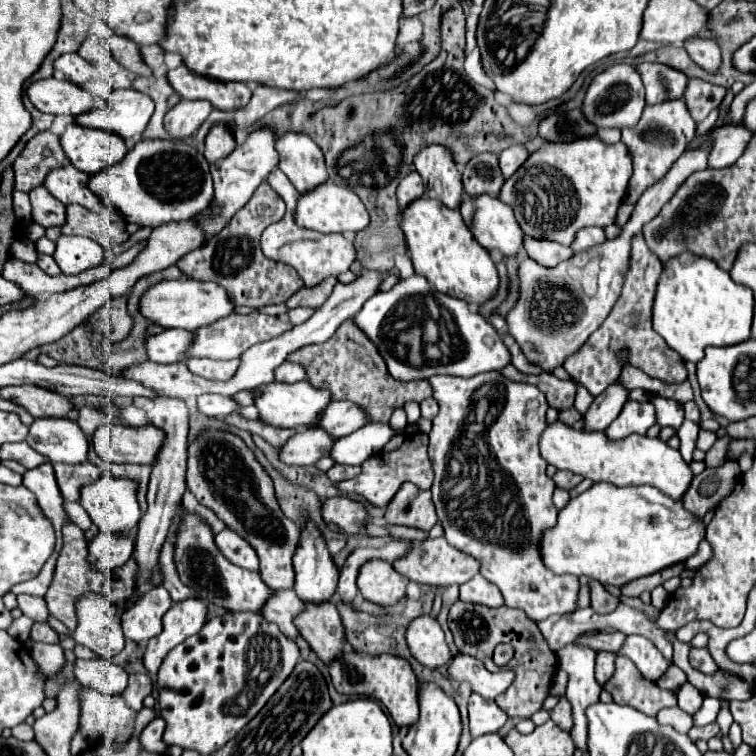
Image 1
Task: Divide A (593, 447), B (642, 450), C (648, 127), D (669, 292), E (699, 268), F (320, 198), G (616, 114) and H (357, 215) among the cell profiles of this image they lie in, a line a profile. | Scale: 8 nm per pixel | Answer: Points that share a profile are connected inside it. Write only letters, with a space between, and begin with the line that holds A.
A B
C
D E
F H
G

